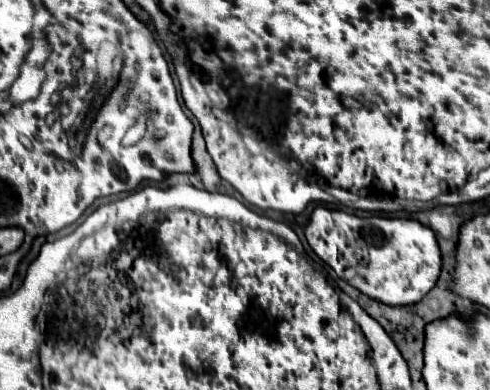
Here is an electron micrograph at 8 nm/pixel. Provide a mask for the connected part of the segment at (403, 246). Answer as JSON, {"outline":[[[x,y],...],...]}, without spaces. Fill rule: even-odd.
{"outline":[[[315,208],[305,228],[313,252],[329,264],[339,278],[391,306],[417,304],[439,280],[443,258],[435,232],[409,218],[359,218],[343,210]]]}

